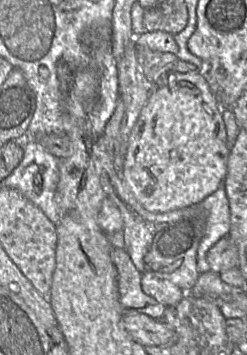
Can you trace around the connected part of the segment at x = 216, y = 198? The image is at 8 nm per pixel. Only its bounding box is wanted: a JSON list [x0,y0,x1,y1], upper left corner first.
[196,183,230,273]

